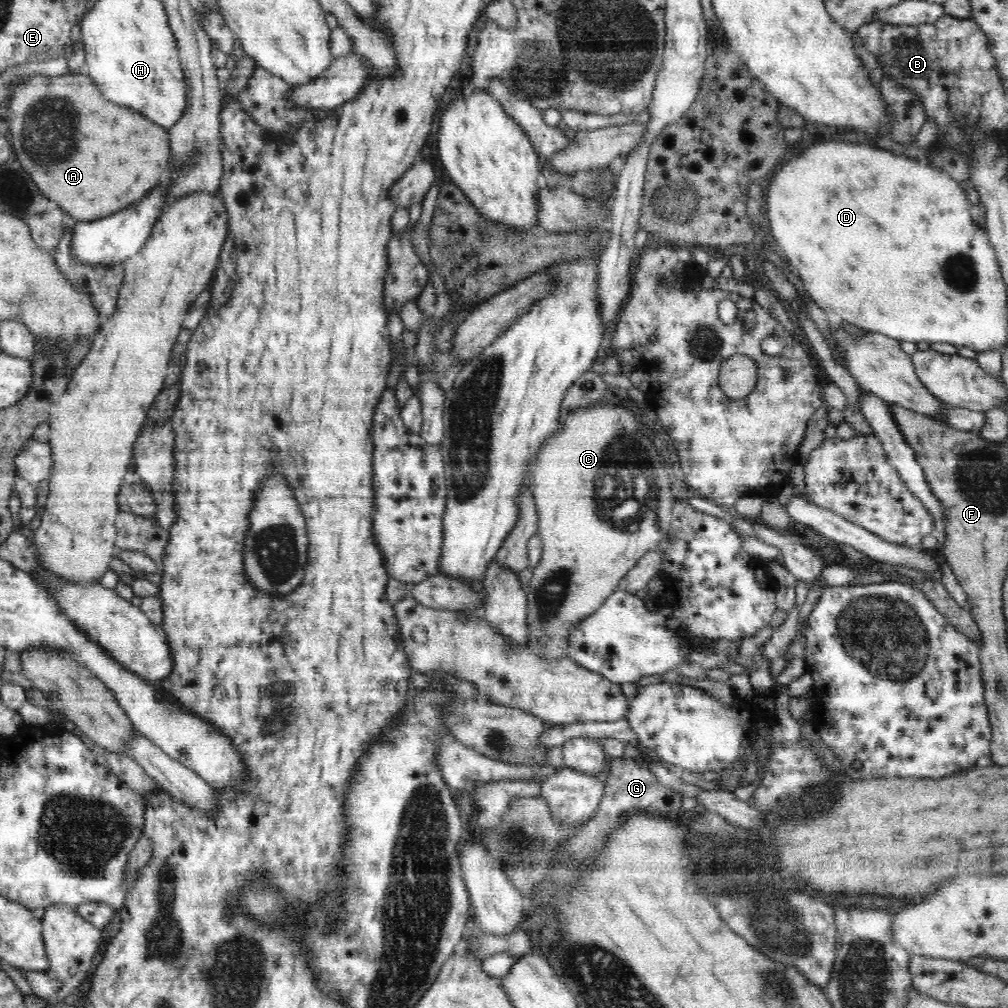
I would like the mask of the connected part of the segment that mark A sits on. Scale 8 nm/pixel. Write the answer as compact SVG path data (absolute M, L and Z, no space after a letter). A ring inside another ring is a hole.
M89 74L24 78L11 95L11 104L8 106L12 114L9 131L14 158L32 176L40 192L54 200L76 221L101 219L121 211L132 202L142 200L154 186L160 184L162 172L171 166L168 130L146 120L130 108L122 108L104 100ZM48 134L52 134L52 144L48 144Z

